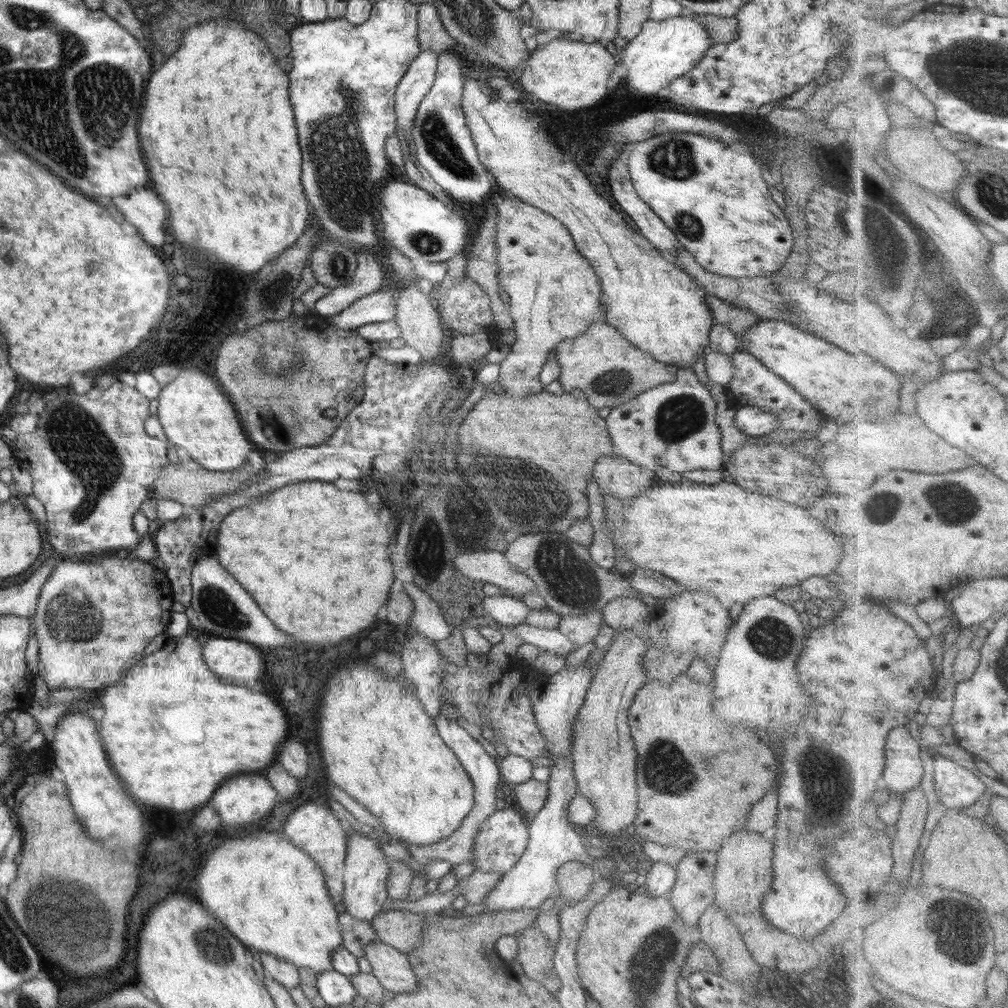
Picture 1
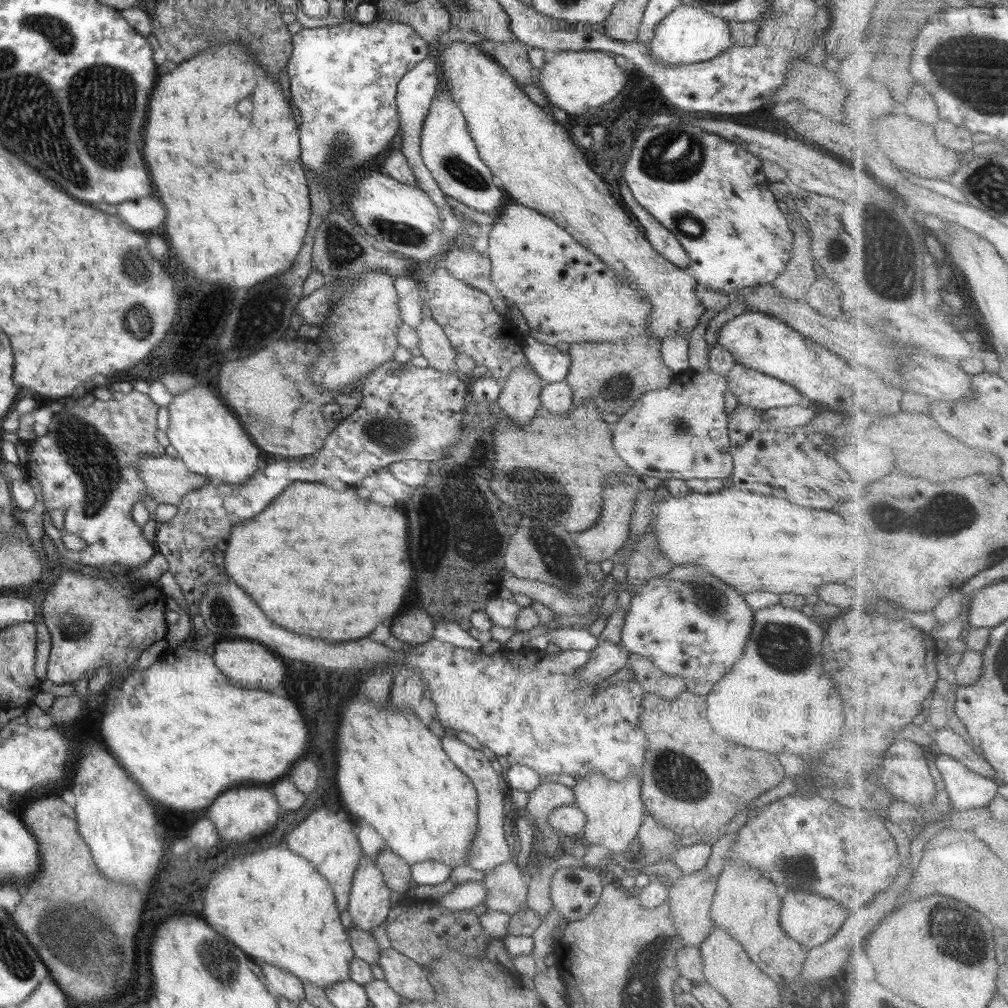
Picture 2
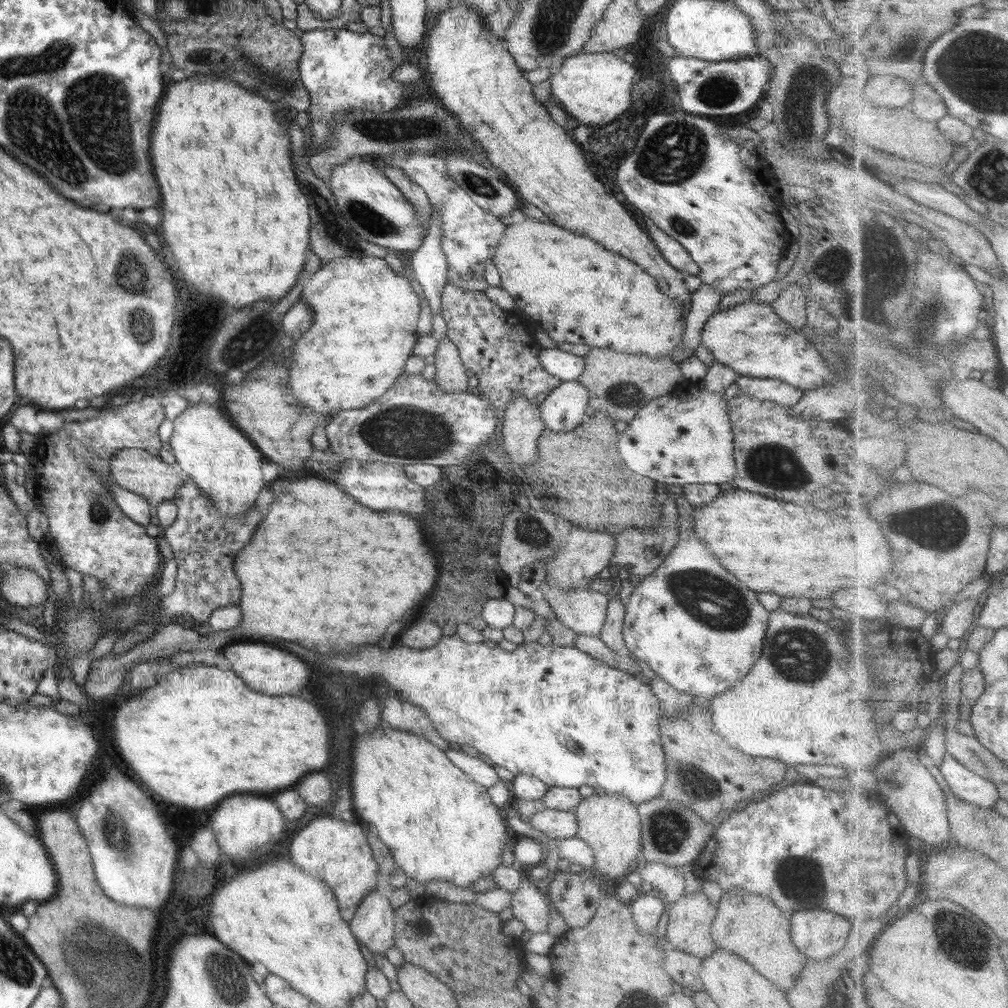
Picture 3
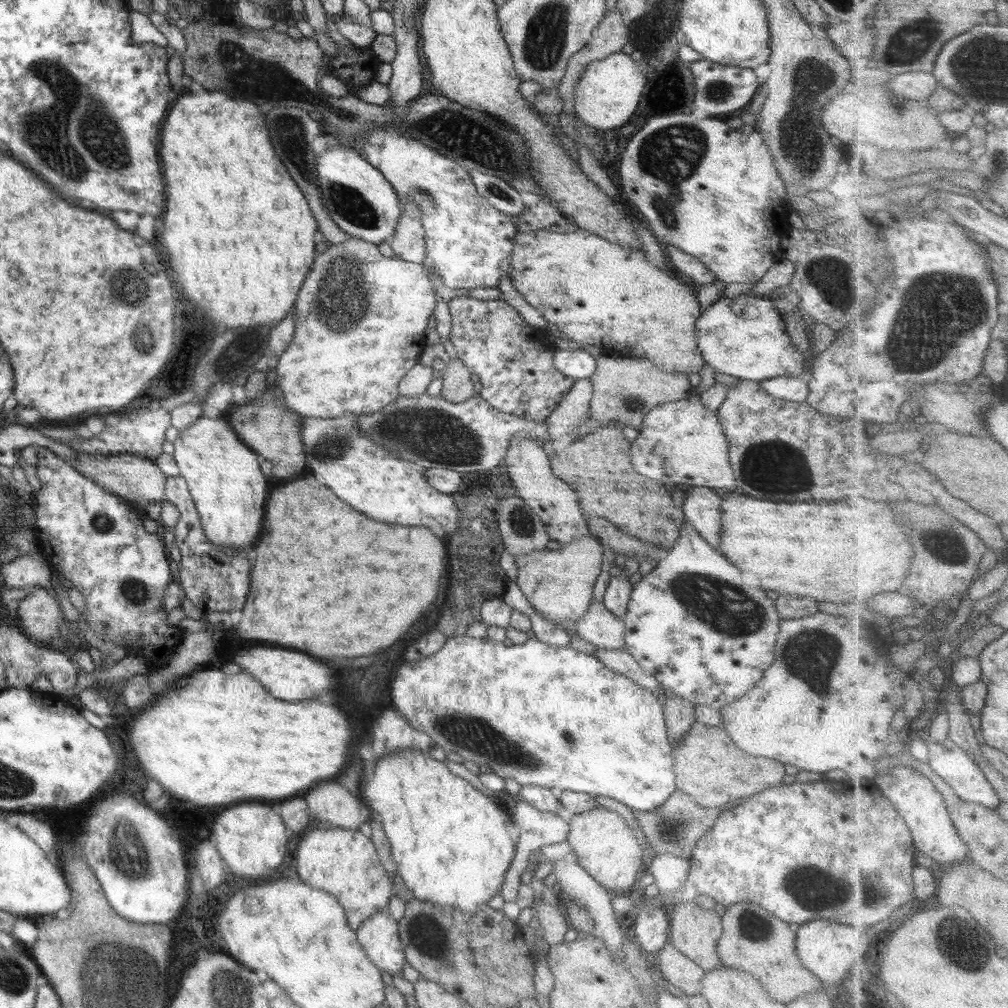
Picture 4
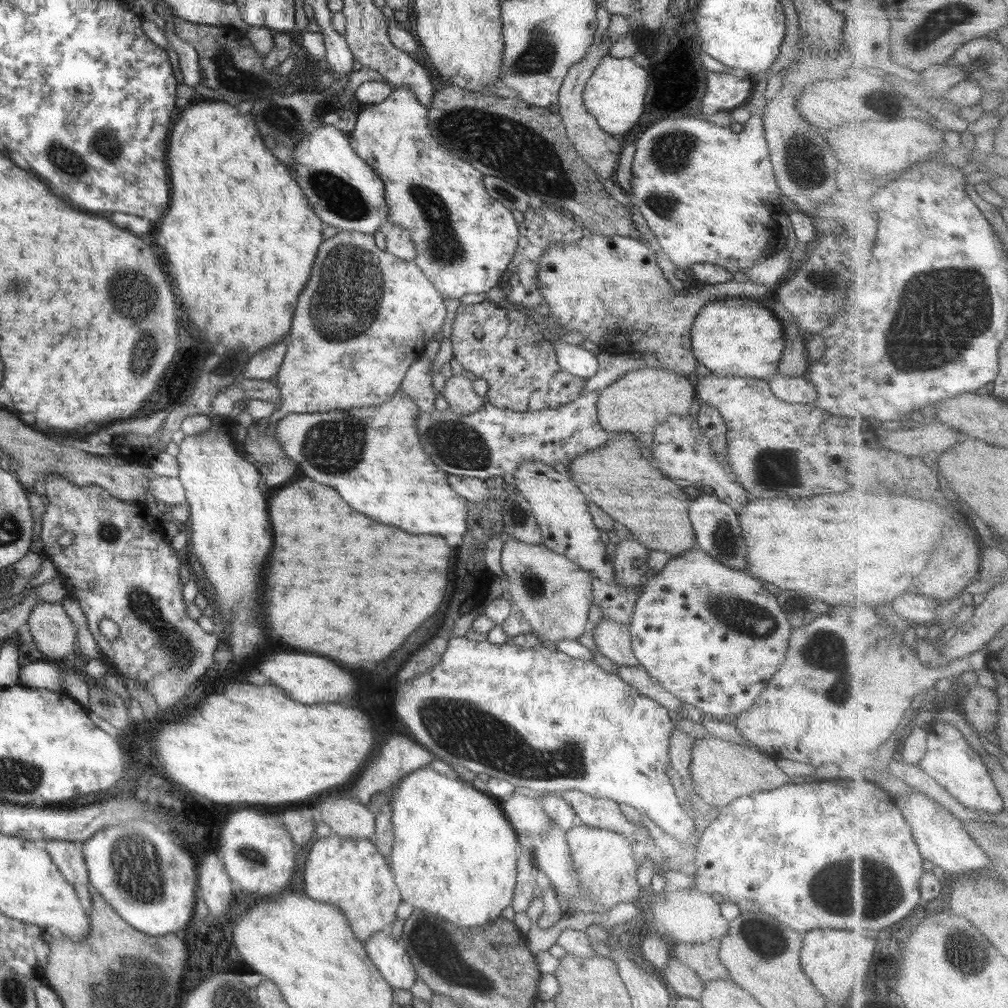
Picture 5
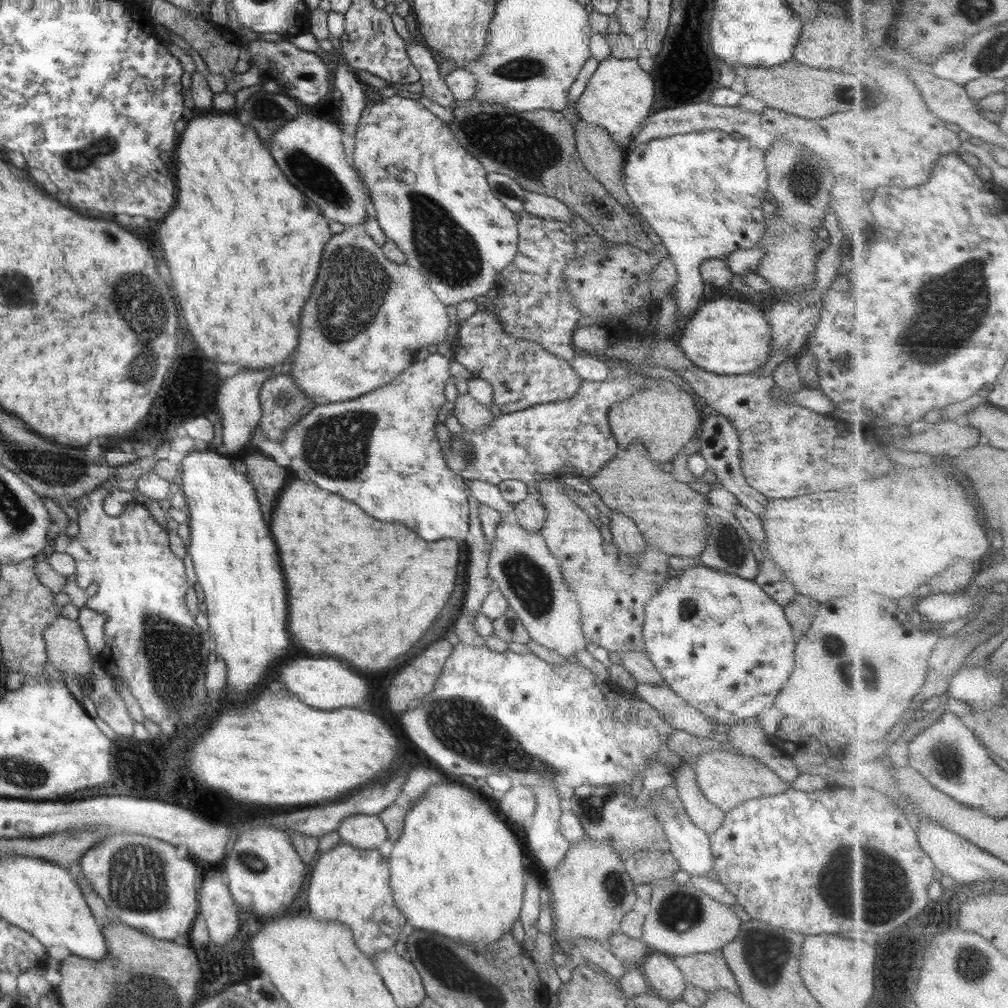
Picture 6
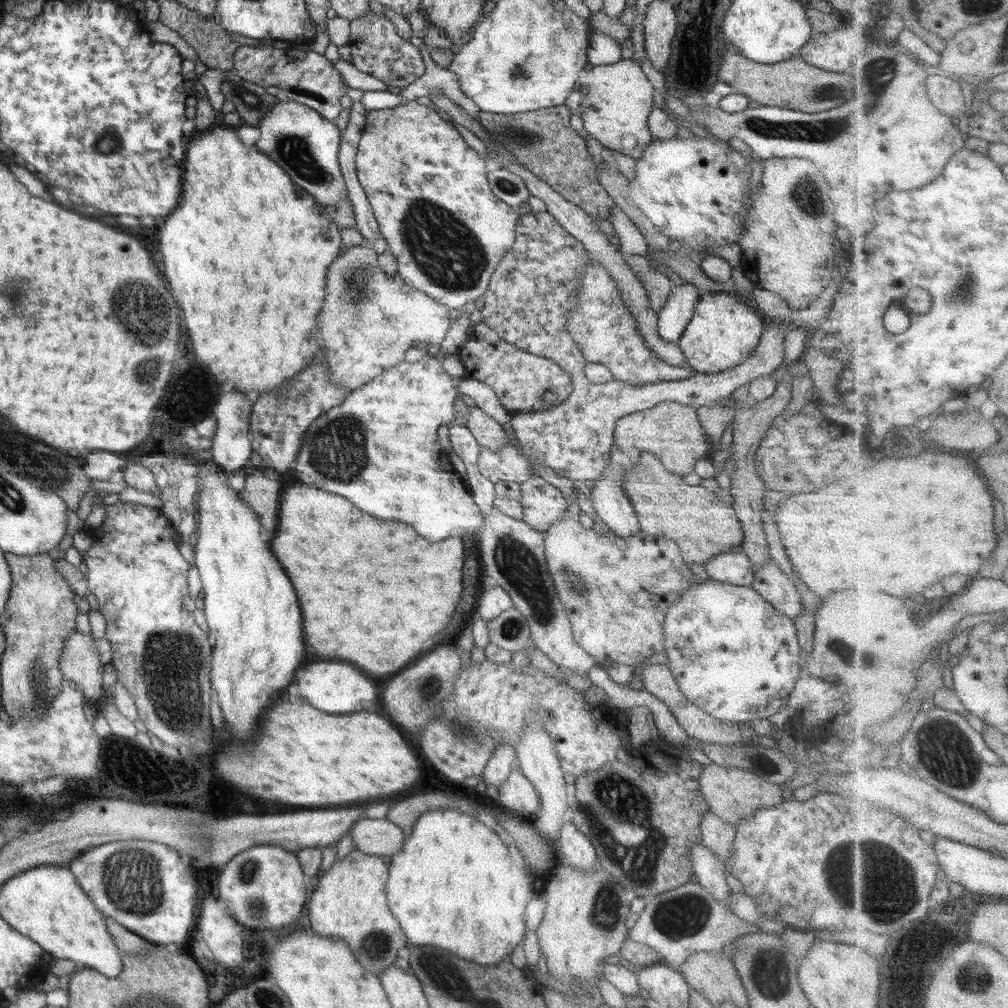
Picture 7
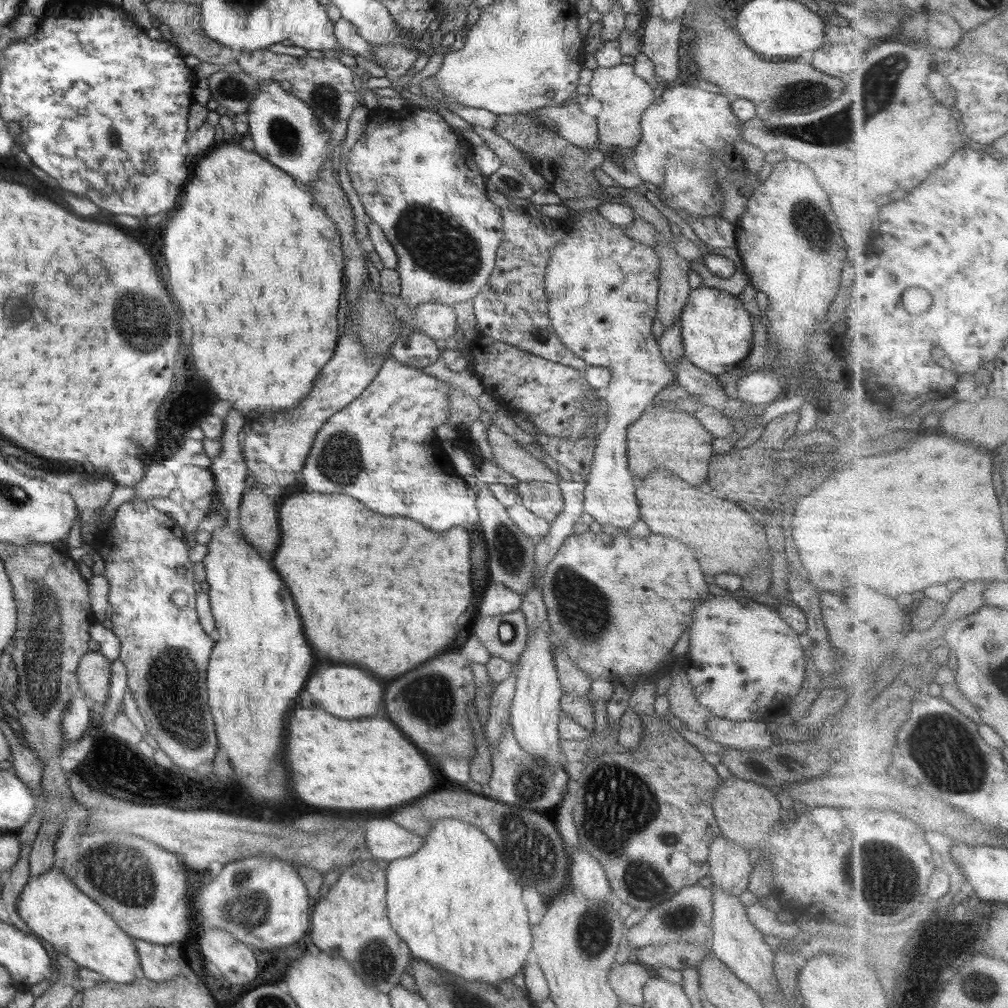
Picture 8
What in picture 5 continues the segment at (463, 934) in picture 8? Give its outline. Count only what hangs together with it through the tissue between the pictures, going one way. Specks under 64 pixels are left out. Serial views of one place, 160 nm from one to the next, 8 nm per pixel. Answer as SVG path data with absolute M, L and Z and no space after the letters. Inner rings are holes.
M429 765L419 768L409 775L403 776L397 785L391 790L389 804L392 806L392 827L394 842L390 853L390 868L394 873L395 883L401 892L401 900L411 904L413 908L441 916L444 920L455 924L456 927L481 927L488 921L501 916L503 908L510 906L514 887L516 886L516 860L519 857L519 845L517 843L516 831L503 814L502 807L494 802L490 795L473 787L470 782L464 782L460 778L451 779L448 776L437 772Z

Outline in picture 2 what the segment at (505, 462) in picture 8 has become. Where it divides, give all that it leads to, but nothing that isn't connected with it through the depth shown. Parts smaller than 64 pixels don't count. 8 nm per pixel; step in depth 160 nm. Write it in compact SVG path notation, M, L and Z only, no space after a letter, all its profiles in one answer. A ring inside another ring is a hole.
M422 316L415 326L420 339L420 354L428 361L430 367L452 374L457 366L455 358L457 350L452 347L446 332L431 316Z

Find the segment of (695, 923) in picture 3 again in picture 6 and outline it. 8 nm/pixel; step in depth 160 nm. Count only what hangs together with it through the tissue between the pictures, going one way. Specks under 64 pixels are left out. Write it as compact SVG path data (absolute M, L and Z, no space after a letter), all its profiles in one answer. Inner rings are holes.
M721 950L675 956L673 959L684 974L686 982L705 990L708 994L718 989L726 989L734 994L740 994L740 987Z

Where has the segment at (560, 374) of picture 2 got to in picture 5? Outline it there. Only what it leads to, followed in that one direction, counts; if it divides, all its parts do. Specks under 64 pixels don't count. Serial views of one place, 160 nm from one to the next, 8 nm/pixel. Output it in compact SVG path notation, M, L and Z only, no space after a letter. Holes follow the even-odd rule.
M550 335L550 341L555 347L557 363L566 372L584 379L592 378L598 372L596 353L570 345L555 335Z

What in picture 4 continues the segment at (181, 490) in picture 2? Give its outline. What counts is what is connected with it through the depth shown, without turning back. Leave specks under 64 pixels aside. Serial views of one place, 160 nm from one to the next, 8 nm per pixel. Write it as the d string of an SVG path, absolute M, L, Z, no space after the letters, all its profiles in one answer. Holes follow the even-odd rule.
M74 450L74 454L77 460L74 468L79 474L92 480L105 491L125 499L128 503L134 502L145 508L151 502L165 500L164 487L166 487L167 476L155 461L130 453L94 455Z

